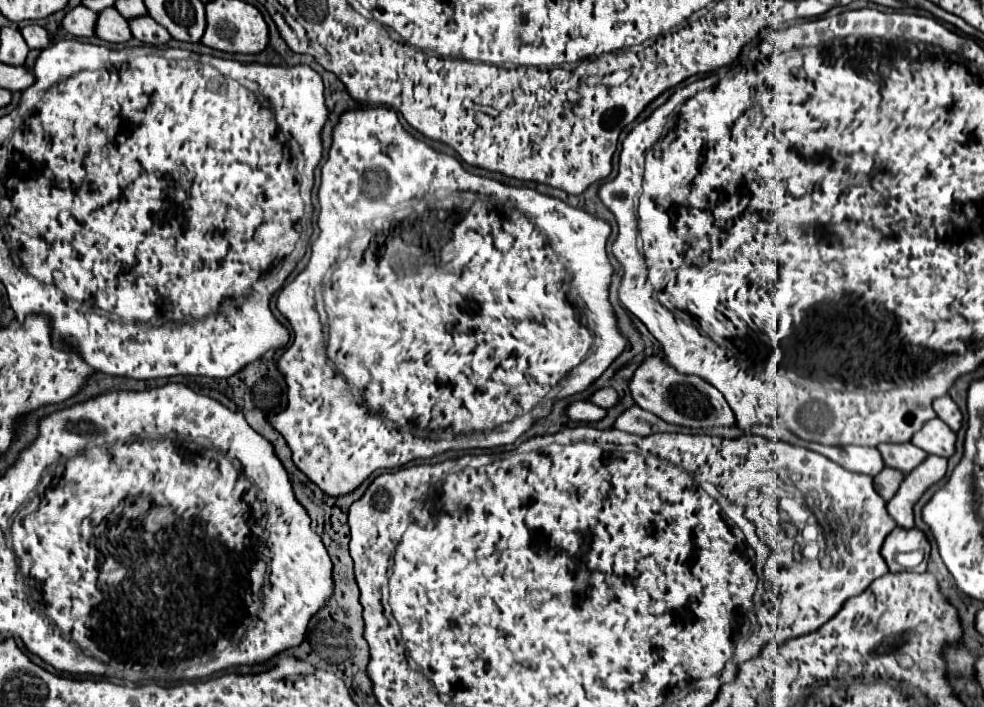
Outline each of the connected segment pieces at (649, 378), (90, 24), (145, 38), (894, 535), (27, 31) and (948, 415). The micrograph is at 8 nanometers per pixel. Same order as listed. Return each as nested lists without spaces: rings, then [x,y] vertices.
[[[659,354],[647,356],[629,380],[629,390],[635,404],[665,422],[689,426],[689,428],[711,428],[711,426],[733,426],[735,416],[729,404],[723,400],[723,394],[717,388],[711,388],[703,378],[695,374],[675,372]]]
[[[79,4],[65,14],[63,28],[73,36],[93,36],[95,34],[93,32],[95,20],[97,20],[97,12],[91,12],[89,8]]]
[[[149,14],[131,18],[129,28],[131,28],[131,32],[137,40],[141,40],[145,44],[151,44],[151,46],[165,46],[171,40],[167,30],[163,26],[159,26]]]
[[[895,528],[883,542],[881,548],[881,556],[885,558],[889,572],[901,572],[901,566],[895,562],[895,554],[897,552],[911,552],[911,550],[925,550],[929,552],[929,542],[925,538],[925,534],[917,528],[911,530],[903,530],[903,528]]]
[[[29,24],[21,30],[29,48],[45,48],[49,44],[49,32],[39,24]]]
[[[949,396],[935,398],[933,400],[933,410],[953,432],[957,432],[961,428],[961,412],[959,412],[957,404]]]

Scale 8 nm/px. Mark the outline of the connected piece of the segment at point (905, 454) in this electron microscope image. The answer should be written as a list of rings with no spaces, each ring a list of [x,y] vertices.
[[[903,442],[903,444],[879,444],[877,450],[883,456],[885,466],[901,470],[901,472],[911,472],[911,468],[915,468],[915,464],[919,464],[919,460],[923,460],[923,456],[927,456],[921,448],[913,446],[911,442]]]

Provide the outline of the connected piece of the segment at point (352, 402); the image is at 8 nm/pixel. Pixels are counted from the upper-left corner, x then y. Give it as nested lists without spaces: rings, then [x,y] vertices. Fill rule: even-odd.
[[[373,106],[373,108],[351,110],[341,116],[339,124],[333,130],[333,144],[329,150],[329,160],[321,168],[319,206],[321,206],[321,210],[319,210],[321,234],[311,246],[311,250],[313,250],[311,260],[309,260],[307,268],[279,292],[279,298],[277,298],[277,308],[291,322],[295,340],[279,360],[279,370],[285,374],[287,388],[289,388],[289,392],[287,392],[289,404],[287,404],[285,412],[281,412],[279,416],[273,418],[273,428],[277,428],[283,434],[283,438],[287,440],[287,444],[293,452],[295,466],[311,482],[315,482],[319,488],[323,488],[325,494],[339,496],[339,494],[353,492],[371,472],[375,472],[379,468],[399,468],[399,466],[407,464],[409,460],[433,458],[435,454],[441,454],[445,450],[460,451],[477,448],[486,450],[509,446],[525,430],[529,430],[529,426],[537,418],[547,417],[555,400],[568,398],[586,390],[595,378],[599,378],[607,370],[607,366],[624,351],[627,345],[626,338],[620,335],[615,312],[609,304],[609,284],[611,284],[611,274],[613,274],[613,266],[609,264],[609,258],[605,252],[605,242],[611,234],[609,224],[605,220],[601,220],[585,210],[573,208],[557,198],[539,194],[529,188],[511,188],[501,182],[495,182],[495,180],[489,180],[483,176],[475,176],[475,174],[463,170],[459,160],[455,160],[453,156],[435,152],[431,146],[427,146],[425,142],[421,142],[421,140],[413,138],[409,132],[405,132],[401,122],[397,120],[395,110],[389,110],[383,106]],[[439,192],[443,192],[445,196],[437,198],[435,194],[439,194]],[[463,192],[479,194],[479,200],[475,200],[475,204],[471,204],[471,200],[459,200],[459,196],[467,196]],[[353,384],[359,388],[359,394],[363,398],[363,404],[367,404],[367,408],[357,402],[357,388]],[[371,412],[377,412],[383,418],[377,418]],[[401,426],[409,426],[411,430],[425,430],[425,432],[429,432],[429,436],[417,436],[409,428],[401,428]],[[433,434],[447,434],[447,436],[433,440]]]

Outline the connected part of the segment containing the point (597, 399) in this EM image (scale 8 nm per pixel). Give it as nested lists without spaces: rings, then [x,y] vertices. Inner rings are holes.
[[[601,388],[597,392],[593,392],[593,396],[589,398],[589,402],[601,406],[601,408],[609,408],[613,404],[617,404],[617,392],[613,388]]]

